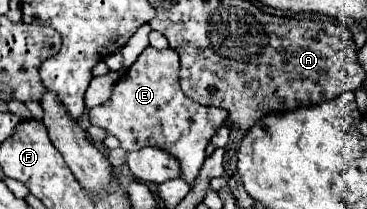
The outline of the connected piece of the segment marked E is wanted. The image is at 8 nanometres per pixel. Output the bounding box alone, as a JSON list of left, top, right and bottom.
[90,46,228,184]

